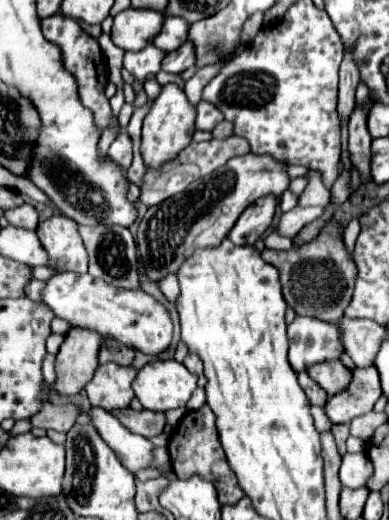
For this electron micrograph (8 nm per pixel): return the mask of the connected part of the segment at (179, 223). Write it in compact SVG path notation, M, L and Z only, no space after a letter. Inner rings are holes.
M244 154L230 158L222 168L206 178L198 178L192 182L182 194L164 200L158 206L148 208L138 226L136 246L138 256L144 264L144 274L152 282L160 282L168 274L178 274L182 262L194 254L198 248L214 248L218 246L226 234L236 224L238 216L258 198L266 194L280 196L290 184L288 174L284 172L284 164L258 154Z

